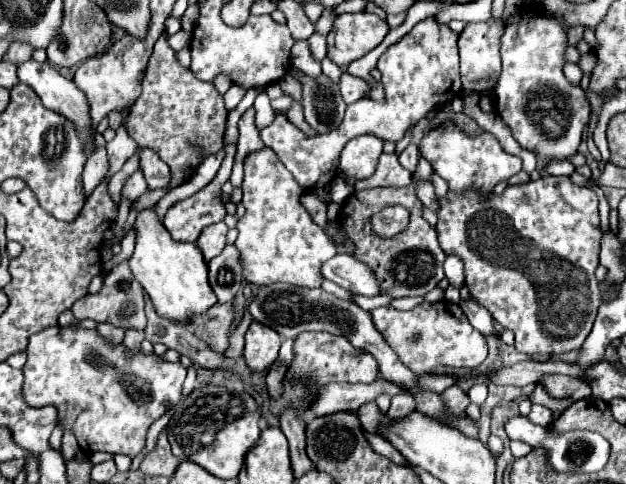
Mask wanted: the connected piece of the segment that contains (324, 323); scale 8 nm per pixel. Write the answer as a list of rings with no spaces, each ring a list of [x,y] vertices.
[[[271,284],[271,286],[263,286],[259,288],[259,292],[251,298],[247,310],[251,312],[251,316],[277,330],[281,338],[295,338],[301,332],[319,332],[325,330],[329,334],[337,334],[337,336],[345,336],[355,348],[363,348],[369,354],[373,354],[379,362],[381,368],[381,378],[391,380],[391,382],[403,382],[403,386],[415,378],[415,374],[411,370],[407,370],[407,366],[403,366],[399,362],[399,358],[395,356],[395,352],[387,346],[385,338],[375,330],[373,322],[371,322],[371,314],[361,310],[357,304],[347,302],[347,300],[339,300],[331,294],[327,294],[323,288],[315,288],[315,290],[303,290],[299,286],[287,286],[287,284]]]

